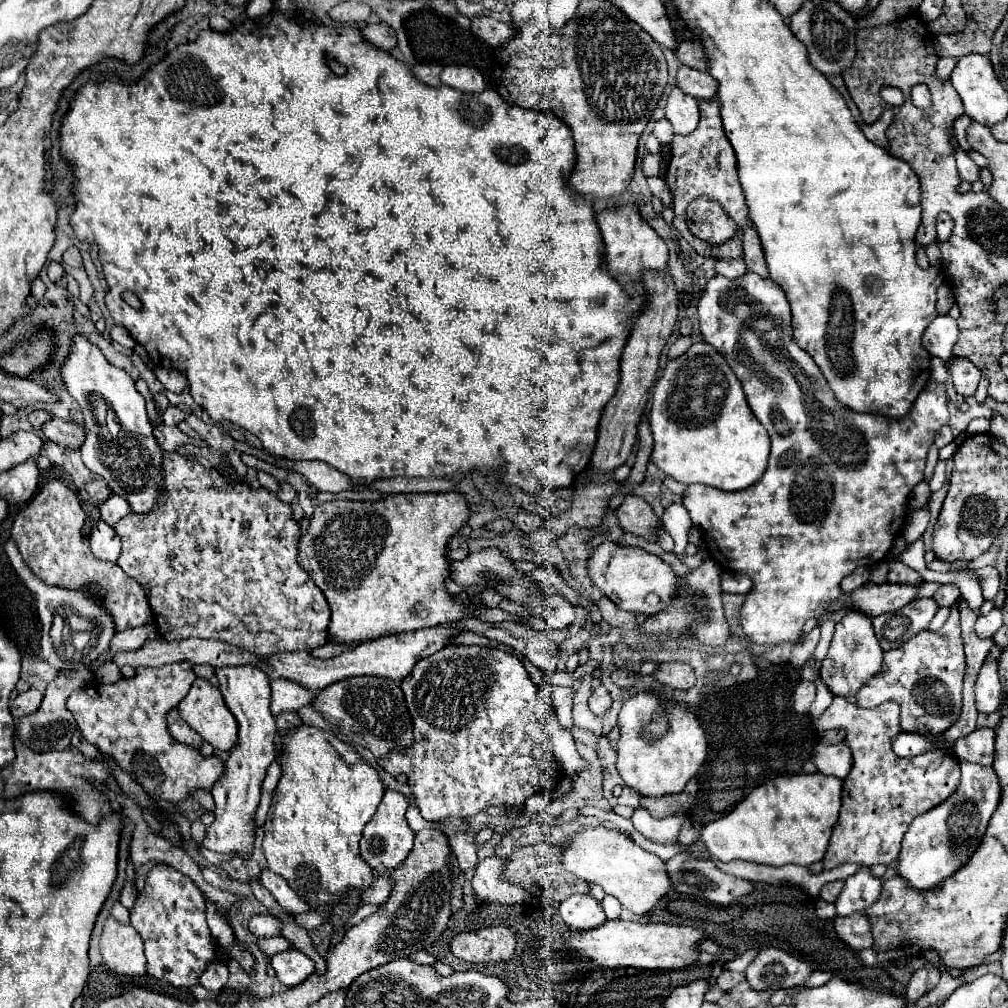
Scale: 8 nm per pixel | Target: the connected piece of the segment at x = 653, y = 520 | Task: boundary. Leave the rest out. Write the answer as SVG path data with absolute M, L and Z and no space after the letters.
M637 495L625 497L623 505L617 509L617 517L621 521L623 531L641 537L649 543L659 541L659 529L663 529L661 519L655 515L649 503L645 503Z

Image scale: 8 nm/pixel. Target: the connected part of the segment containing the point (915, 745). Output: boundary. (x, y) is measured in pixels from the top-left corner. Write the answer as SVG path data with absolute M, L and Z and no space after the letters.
M899 733L893 739L891 747L899 757L911 757L911 755L919 755L919 753L927 751L929 747L937 745L941 739L943 739L941 735L939 737L923 737L919 733Z

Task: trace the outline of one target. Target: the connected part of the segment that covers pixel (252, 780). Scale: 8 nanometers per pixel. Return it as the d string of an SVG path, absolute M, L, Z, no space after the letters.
M251 665L243 667L221 667L215 669L215 677L219 679L221 693L225 697L227 707L235 715L239 723L239 741L231 749L231 757L225 763L225 771L221 779L213 785L211 795L215 801L215 821L207 827L203 847L217 853L235 853L247 859L253 851L255 843L255 811L261 799L261 783L265 779L267 767L275 761L275 719L269 711L271 689L267 677L259 673L259 669Z

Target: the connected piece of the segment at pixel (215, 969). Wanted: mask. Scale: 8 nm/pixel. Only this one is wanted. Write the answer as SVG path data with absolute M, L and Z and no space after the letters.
M211 963L199 977L199 983L207 989L207 991L221 991L227 983L227 977L229 977L229 971L227 971L227 965L225 963Z

